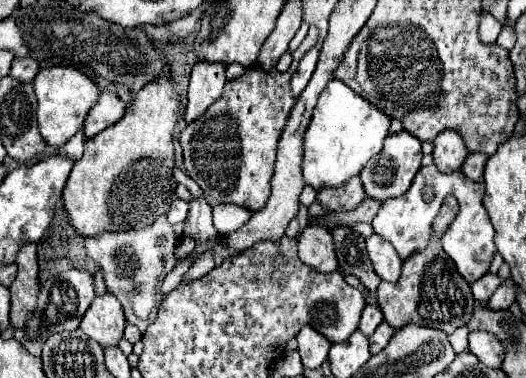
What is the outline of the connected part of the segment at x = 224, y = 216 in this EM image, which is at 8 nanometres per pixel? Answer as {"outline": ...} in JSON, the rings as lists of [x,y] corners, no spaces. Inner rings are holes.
{"outline":[[[215,205],[213,207],[213,225],[219,233],[230,233],[241,228],[251,211],[239,205]]]}

